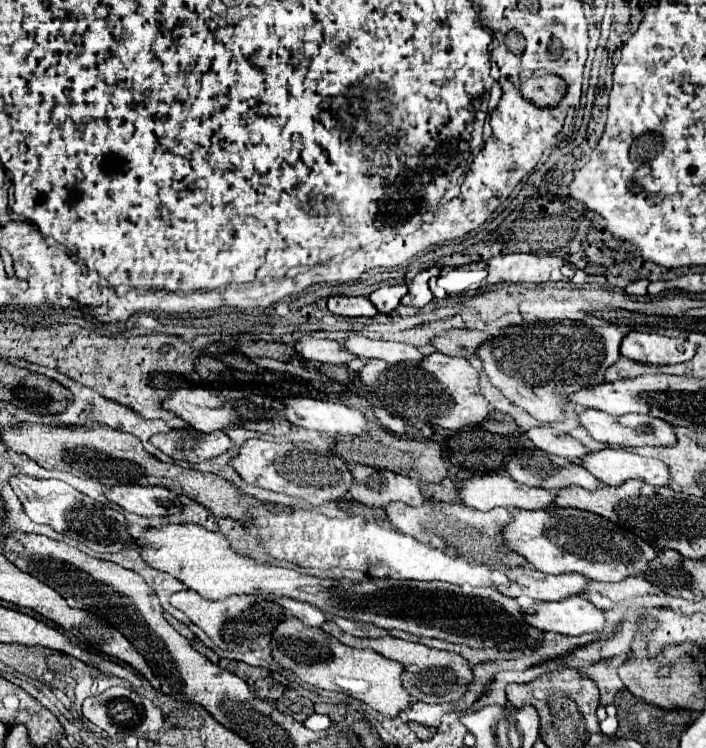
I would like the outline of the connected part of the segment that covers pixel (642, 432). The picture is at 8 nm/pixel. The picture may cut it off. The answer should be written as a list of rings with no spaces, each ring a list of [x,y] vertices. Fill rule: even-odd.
[[[584,410],[580,414],[582,426],[590,432],[590,436],[598,442],[606,442],[612,446],[624,446],[624,448],[634,448],[634,446],[676,446],[676,434],[674,428],[652,416],[642,416],[642,414],[626,414],[626,416],[610,416],[600,410]]]

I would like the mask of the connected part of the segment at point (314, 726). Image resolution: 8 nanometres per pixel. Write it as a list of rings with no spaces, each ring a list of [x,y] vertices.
[[[312,714],[304,724],[306,724],[310,730],[314,730],[314,732],[322,732],[322,730],[328,730],[328,728],[332,726],[330,718],[328,718],[328,716],[322,716],[322,714]]]

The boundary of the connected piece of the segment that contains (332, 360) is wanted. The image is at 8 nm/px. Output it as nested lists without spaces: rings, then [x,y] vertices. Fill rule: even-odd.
[[[304,334],[294,348],[298,350],[298,354],[306,360],[316,360],[316,362],[328,362],[328,364],[350,364],[352,360],[356,360],[358,356],[354,356],[352,352],[348,352],[340,342],[334,340],[318,340],[312,338],[308,334]]]

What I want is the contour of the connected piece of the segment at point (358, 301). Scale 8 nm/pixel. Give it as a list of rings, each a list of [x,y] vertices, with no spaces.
[[[332,296],[328,298],[328,308],[336,316],[368,316],[374,318],[378,310],[368,302],[368,298],[346,298],[346,296]]]

